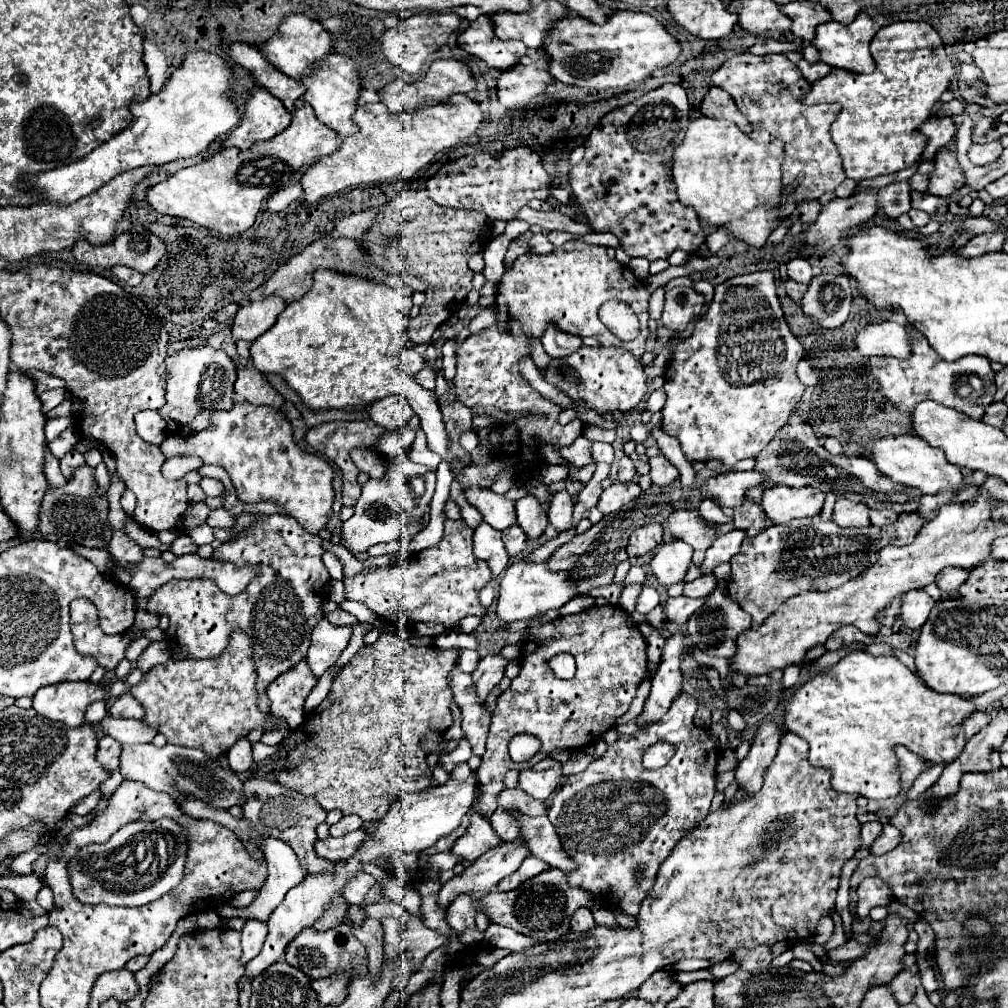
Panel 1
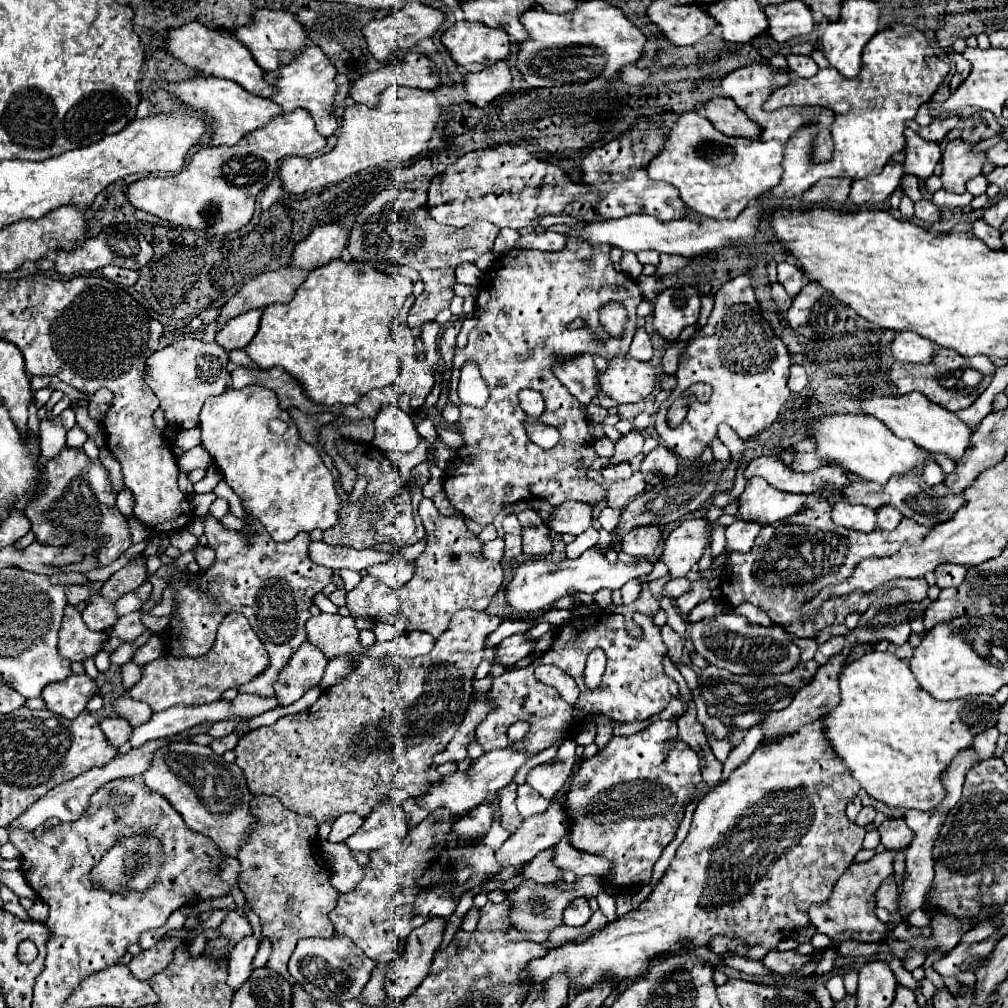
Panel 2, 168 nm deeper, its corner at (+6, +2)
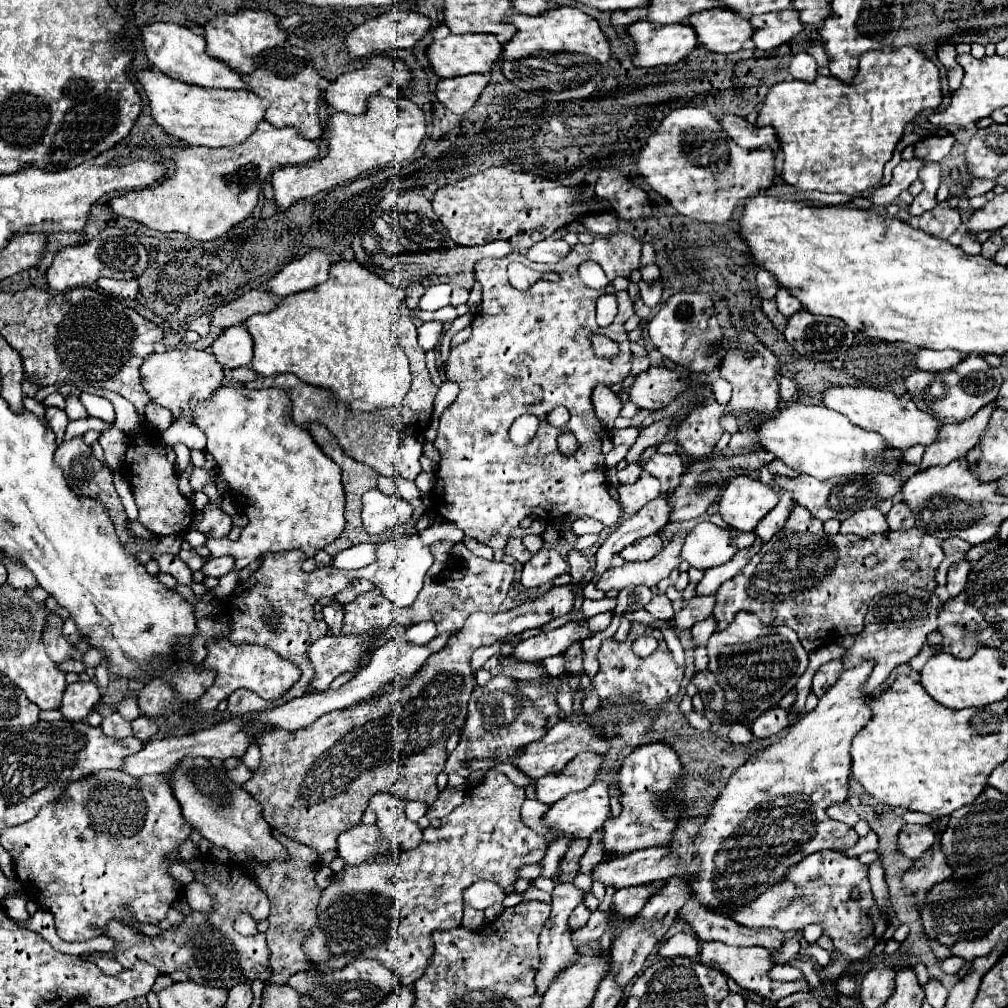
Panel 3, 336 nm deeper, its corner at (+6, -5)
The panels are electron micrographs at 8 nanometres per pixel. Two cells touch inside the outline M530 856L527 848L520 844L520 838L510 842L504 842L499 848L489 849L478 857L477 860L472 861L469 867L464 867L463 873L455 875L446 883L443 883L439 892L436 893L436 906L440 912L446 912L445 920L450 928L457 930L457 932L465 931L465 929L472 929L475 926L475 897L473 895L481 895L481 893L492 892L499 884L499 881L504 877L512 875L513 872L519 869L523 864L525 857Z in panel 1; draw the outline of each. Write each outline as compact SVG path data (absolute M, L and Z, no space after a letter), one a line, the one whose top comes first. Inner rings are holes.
M520 838L504 842L499 848L489 849L489 851L478 857L477 860L472 861L469 867L464 867L463 873L455 875L455 877L440 886L439 892L436 893L437 908L440 909L440 912L447 912L449 905L460 893L481 895L481 893L492 892L496 885L499 884L499 881L503 880L504 877L512 875L515 870L519 869L519 866L523 864L527 856L530 856L530 853L528 853L527 848L524 848L523 844L520 844Z
M460 893L452 901L445 915L450 928L457 930L457 932L465 931L465 929L472 929L475 926L475 897L471 893Z

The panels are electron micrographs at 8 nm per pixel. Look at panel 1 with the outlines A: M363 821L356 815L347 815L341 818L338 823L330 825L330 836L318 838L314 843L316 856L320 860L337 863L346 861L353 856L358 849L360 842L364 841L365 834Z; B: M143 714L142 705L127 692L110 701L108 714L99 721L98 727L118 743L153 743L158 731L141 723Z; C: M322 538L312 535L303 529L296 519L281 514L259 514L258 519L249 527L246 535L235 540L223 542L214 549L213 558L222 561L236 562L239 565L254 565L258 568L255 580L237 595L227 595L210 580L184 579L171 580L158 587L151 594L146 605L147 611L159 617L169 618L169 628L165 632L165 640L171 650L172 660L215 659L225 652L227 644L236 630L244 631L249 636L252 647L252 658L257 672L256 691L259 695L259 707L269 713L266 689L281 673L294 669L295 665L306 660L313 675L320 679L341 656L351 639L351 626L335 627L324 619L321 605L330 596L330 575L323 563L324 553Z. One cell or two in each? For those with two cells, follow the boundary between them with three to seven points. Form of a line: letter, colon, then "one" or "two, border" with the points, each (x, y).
A: two, border (361, 828), (340, 836), (330, 836)
B: two, border (107, 714), (116, 717), (136, 718), (140, 721)
C: two, border (323, 617), (310, 634), (306, 659)

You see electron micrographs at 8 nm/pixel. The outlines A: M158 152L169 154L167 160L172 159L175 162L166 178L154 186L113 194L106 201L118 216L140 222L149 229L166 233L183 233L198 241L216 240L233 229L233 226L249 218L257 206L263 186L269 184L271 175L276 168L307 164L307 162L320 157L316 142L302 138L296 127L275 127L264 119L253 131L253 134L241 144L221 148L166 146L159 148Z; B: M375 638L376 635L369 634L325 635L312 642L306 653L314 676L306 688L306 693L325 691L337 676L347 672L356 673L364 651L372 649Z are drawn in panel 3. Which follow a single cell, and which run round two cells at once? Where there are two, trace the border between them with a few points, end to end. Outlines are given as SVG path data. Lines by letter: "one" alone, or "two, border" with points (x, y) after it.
A: one
B: one

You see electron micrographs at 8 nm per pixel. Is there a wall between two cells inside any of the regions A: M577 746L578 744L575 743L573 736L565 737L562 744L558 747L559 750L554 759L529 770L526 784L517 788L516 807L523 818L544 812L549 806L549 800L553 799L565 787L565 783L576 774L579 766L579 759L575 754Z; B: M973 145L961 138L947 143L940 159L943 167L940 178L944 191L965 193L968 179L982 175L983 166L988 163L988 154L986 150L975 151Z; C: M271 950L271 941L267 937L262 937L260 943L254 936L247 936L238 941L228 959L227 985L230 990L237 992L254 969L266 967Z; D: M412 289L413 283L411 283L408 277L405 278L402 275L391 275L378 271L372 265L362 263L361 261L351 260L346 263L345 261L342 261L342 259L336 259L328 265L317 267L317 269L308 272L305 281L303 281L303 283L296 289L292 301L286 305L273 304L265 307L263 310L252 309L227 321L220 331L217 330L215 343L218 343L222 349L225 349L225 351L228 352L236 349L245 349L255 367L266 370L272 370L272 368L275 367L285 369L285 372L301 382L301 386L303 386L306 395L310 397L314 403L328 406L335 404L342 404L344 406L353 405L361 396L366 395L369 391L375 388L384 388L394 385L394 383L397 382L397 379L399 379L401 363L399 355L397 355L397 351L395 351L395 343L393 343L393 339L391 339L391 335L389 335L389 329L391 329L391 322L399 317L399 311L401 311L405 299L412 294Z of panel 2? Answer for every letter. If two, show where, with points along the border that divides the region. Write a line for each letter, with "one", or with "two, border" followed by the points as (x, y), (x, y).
A: two, border (526, 784), (537, 791), (548, 800)
B: one
C: two, border (259, 943), (250, 964), (254, 968)
D: two, border (262, 310), (258, 328), (245, 348)

